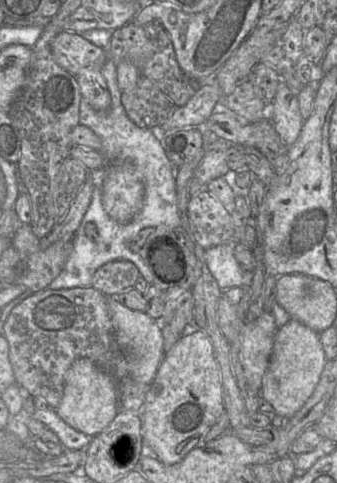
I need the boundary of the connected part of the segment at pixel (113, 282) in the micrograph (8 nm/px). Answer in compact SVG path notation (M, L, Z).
M112 261L95 271L91 287L108 297L116 296L134 289L140 276L139 269L132 262Z

